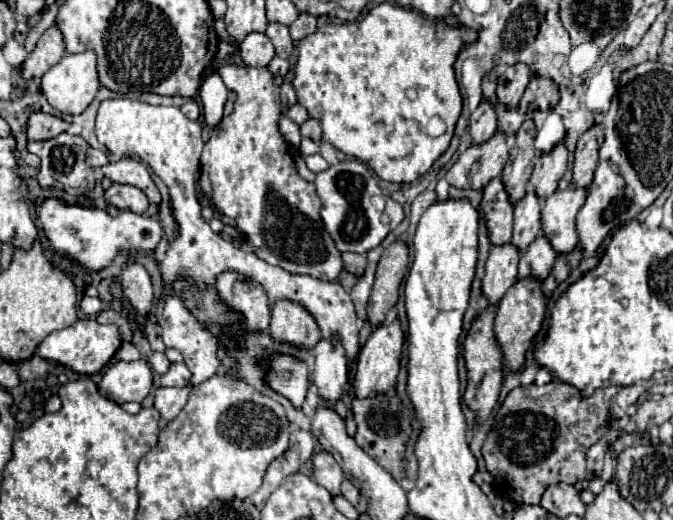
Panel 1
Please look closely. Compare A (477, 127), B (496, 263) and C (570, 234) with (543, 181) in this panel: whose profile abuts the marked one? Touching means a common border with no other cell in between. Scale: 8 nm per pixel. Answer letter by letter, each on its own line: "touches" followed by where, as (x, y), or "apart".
A: apart
B: apart
C: touches (550, 195)

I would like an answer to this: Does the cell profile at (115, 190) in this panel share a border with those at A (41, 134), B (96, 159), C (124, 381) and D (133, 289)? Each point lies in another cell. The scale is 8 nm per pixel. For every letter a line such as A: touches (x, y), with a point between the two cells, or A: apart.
A: apart
B: apart
C: apart
D: apart

